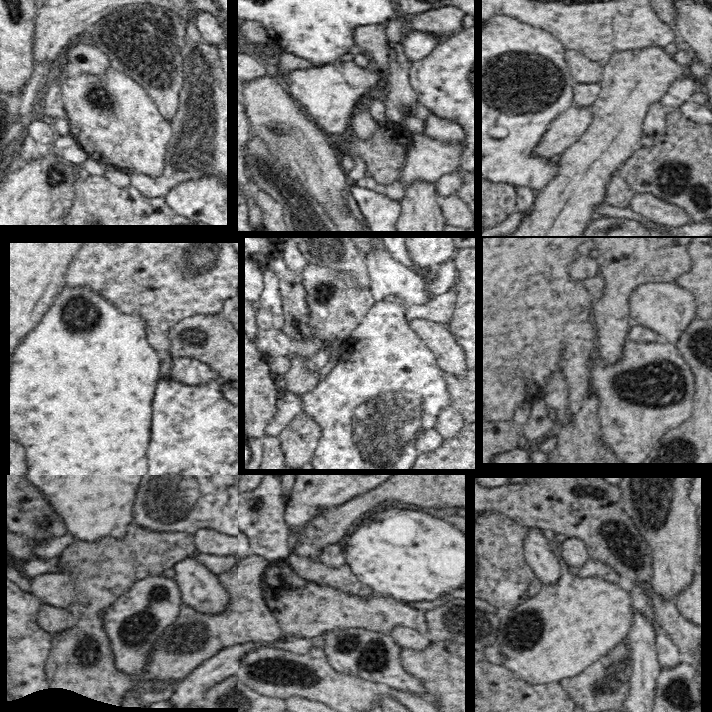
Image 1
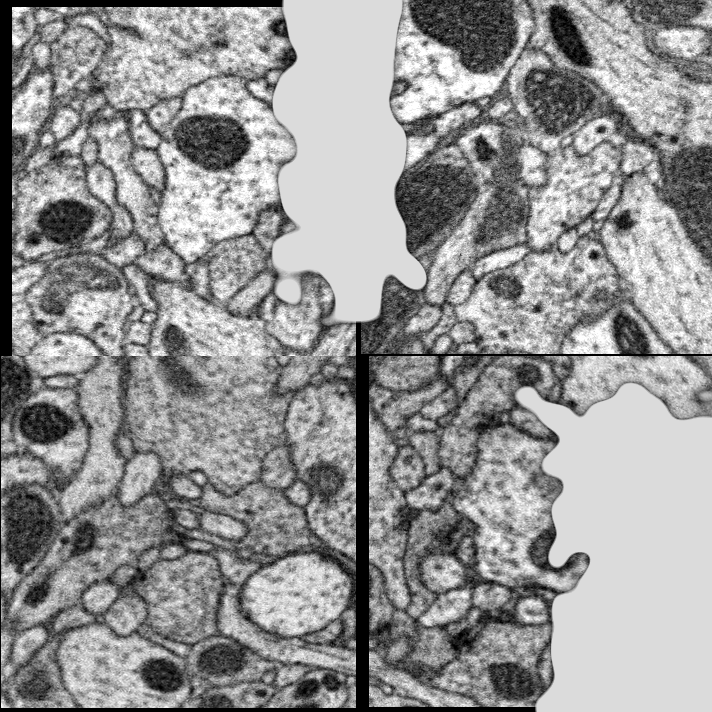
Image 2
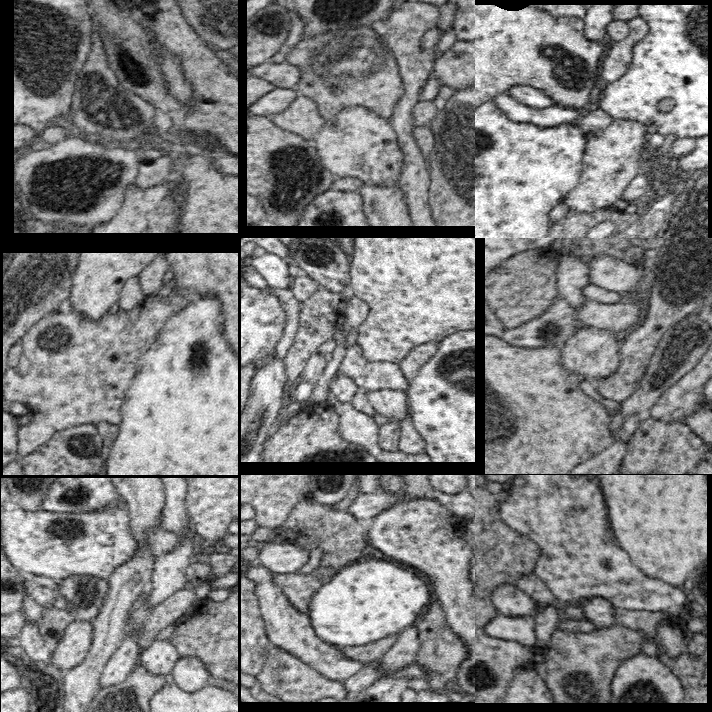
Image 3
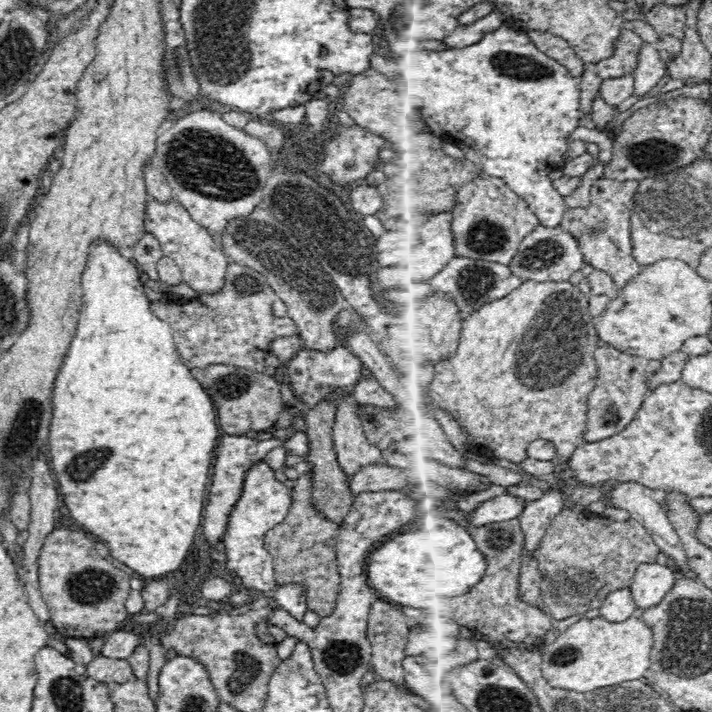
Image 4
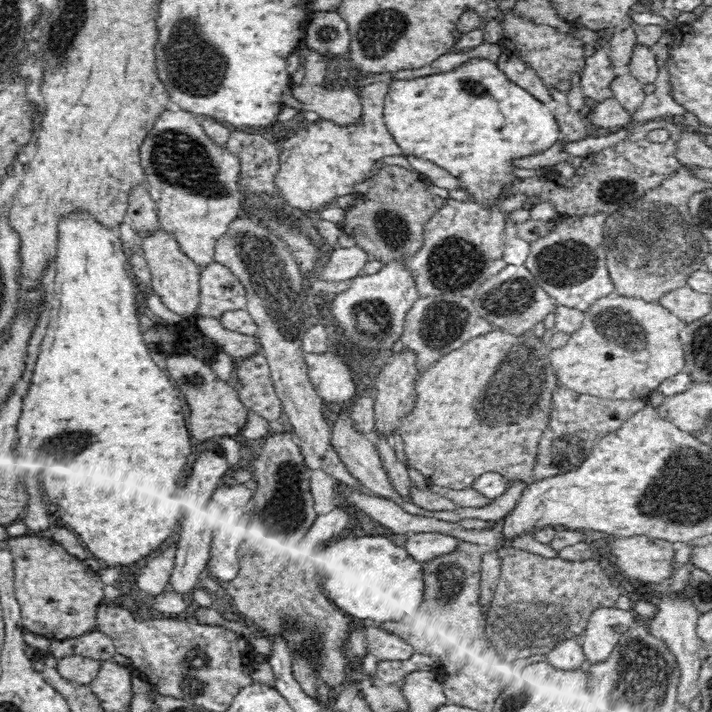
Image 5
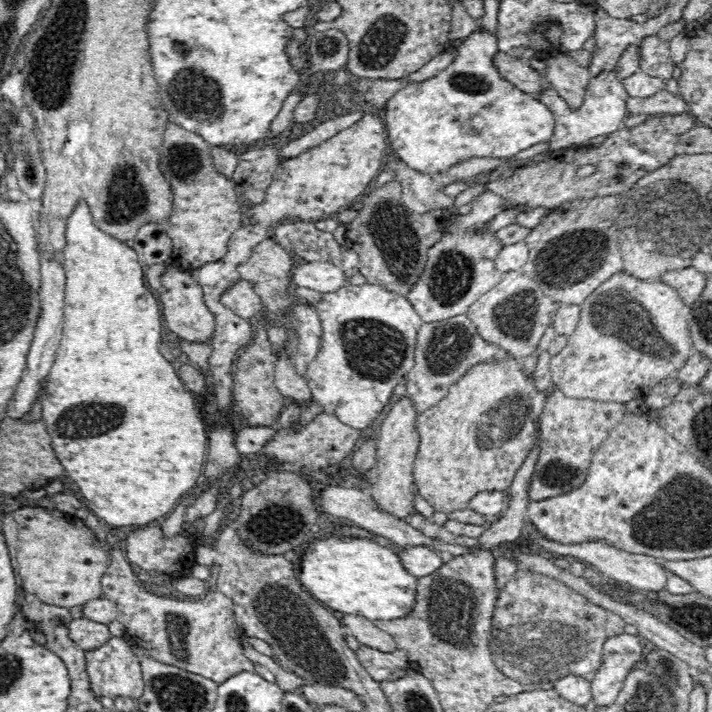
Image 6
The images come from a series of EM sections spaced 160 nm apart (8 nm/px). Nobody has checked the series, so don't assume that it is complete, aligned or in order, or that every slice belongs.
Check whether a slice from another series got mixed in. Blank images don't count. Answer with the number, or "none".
none

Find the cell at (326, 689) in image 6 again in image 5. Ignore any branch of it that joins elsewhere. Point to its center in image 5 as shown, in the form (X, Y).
(384, 702)

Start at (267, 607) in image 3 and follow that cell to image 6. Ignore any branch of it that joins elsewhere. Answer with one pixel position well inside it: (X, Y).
(643, 494)

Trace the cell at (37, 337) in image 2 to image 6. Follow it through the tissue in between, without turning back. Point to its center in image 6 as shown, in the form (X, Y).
(690, 284)

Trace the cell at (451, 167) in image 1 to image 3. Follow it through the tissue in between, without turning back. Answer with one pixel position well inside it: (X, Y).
(607, 272)

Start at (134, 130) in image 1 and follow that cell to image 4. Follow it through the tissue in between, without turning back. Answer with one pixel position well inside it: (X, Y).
(203, 262)

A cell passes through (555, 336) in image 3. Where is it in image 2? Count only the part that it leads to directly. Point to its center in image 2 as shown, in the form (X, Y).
(246, 303)

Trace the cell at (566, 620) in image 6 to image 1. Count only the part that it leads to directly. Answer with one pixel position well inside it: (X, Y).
(503, 577)

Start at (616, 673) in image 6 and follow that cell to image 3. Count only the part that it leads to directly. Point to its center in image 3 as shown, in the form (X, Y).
(158, 659)

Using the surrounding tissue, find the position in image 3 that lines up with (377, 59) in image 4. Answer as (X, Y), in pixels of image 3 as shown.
(618, 108)

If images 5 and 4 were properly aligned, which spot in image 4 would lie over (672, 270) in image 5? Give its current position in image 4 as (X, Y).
(700, 229)

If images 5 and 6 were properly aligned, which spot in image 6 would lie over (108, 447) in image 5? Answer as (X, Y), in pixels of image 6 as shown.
(121, 434)

